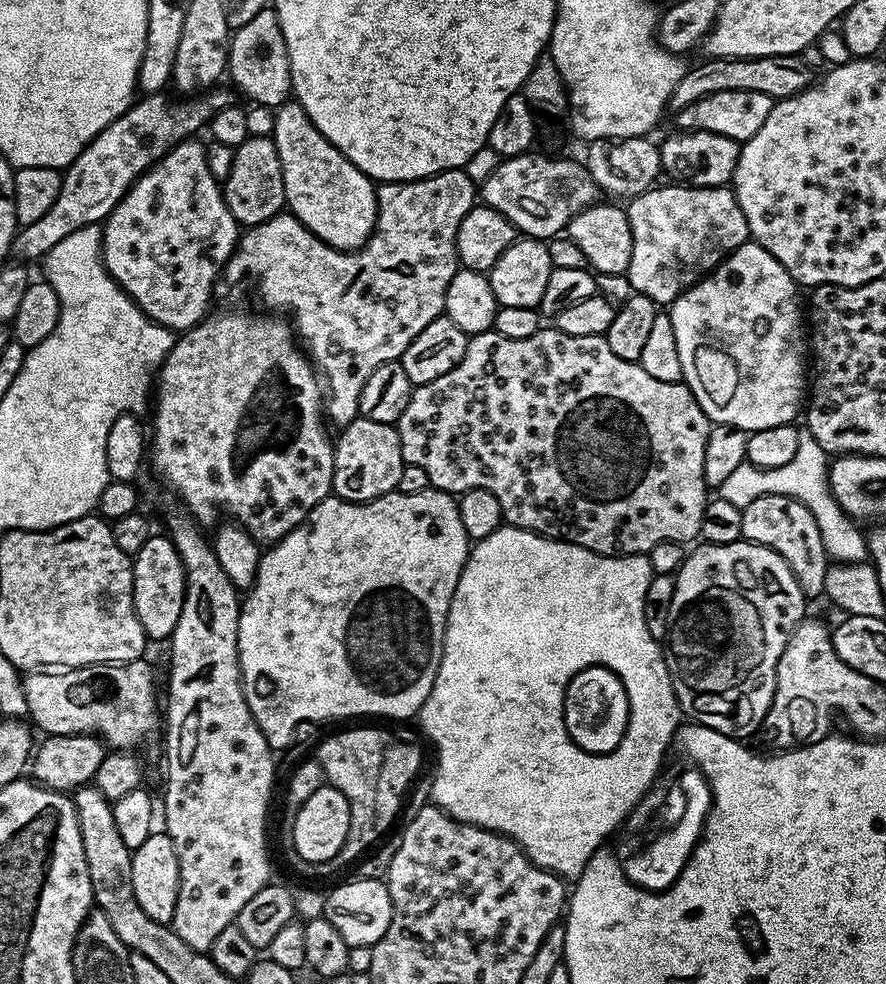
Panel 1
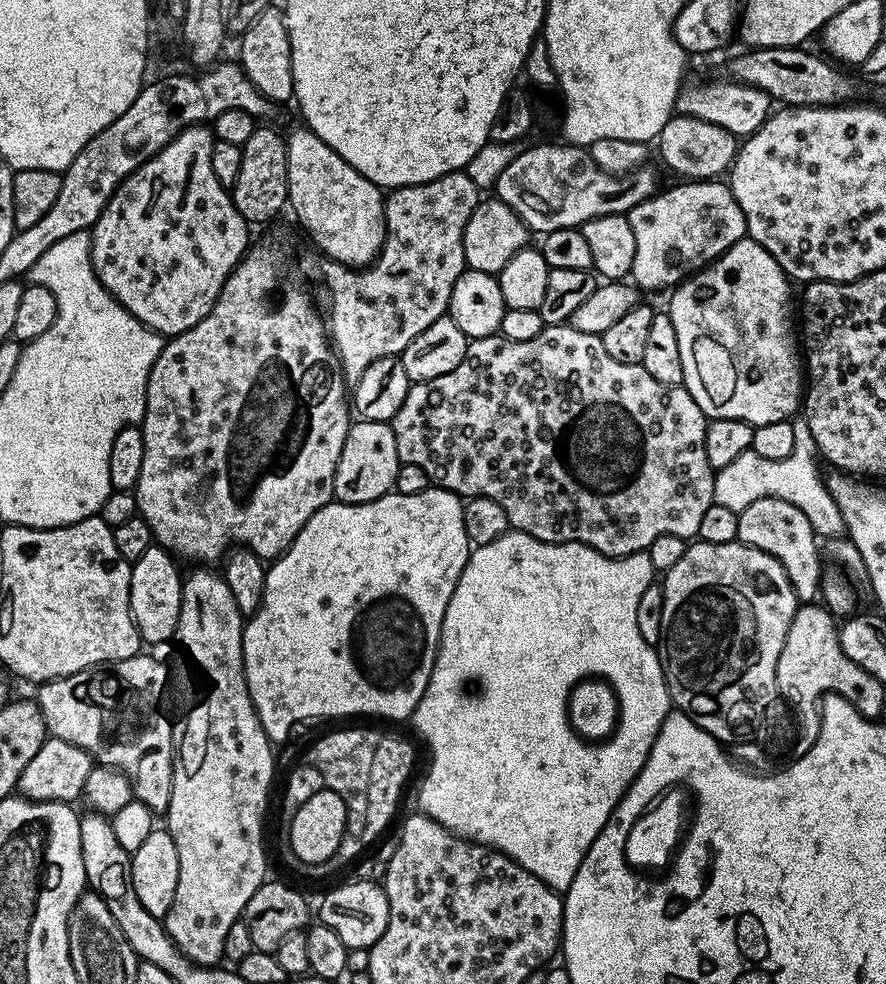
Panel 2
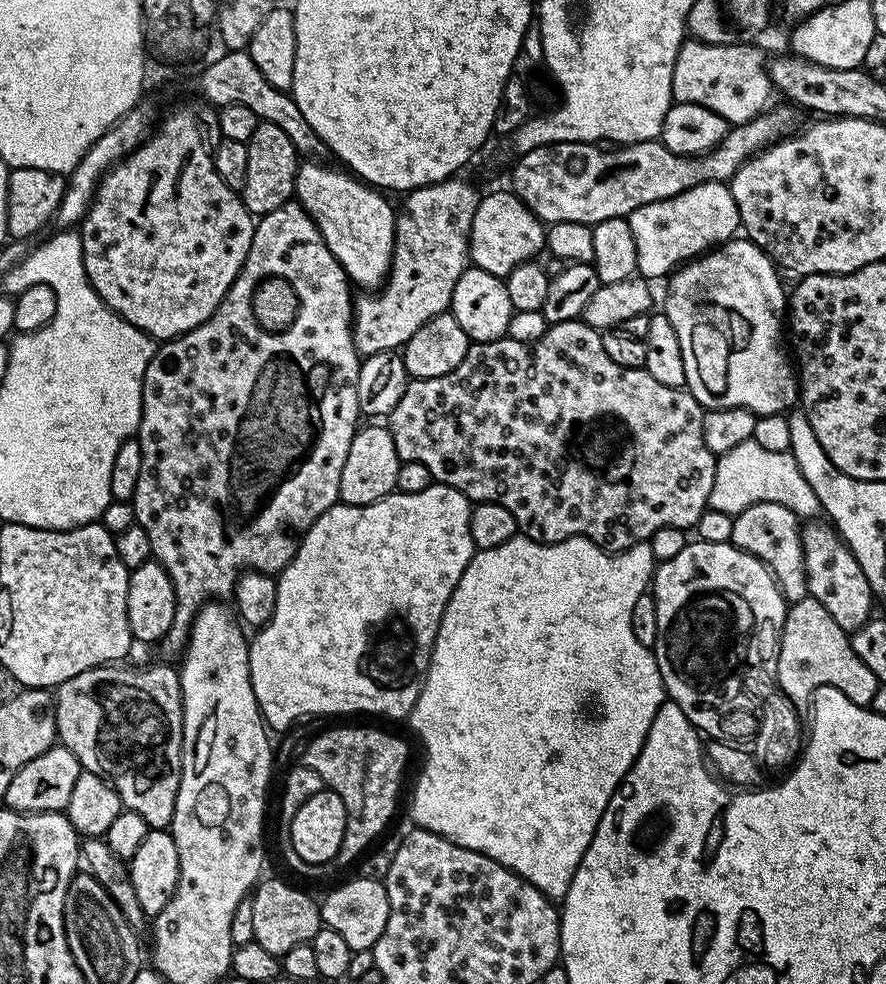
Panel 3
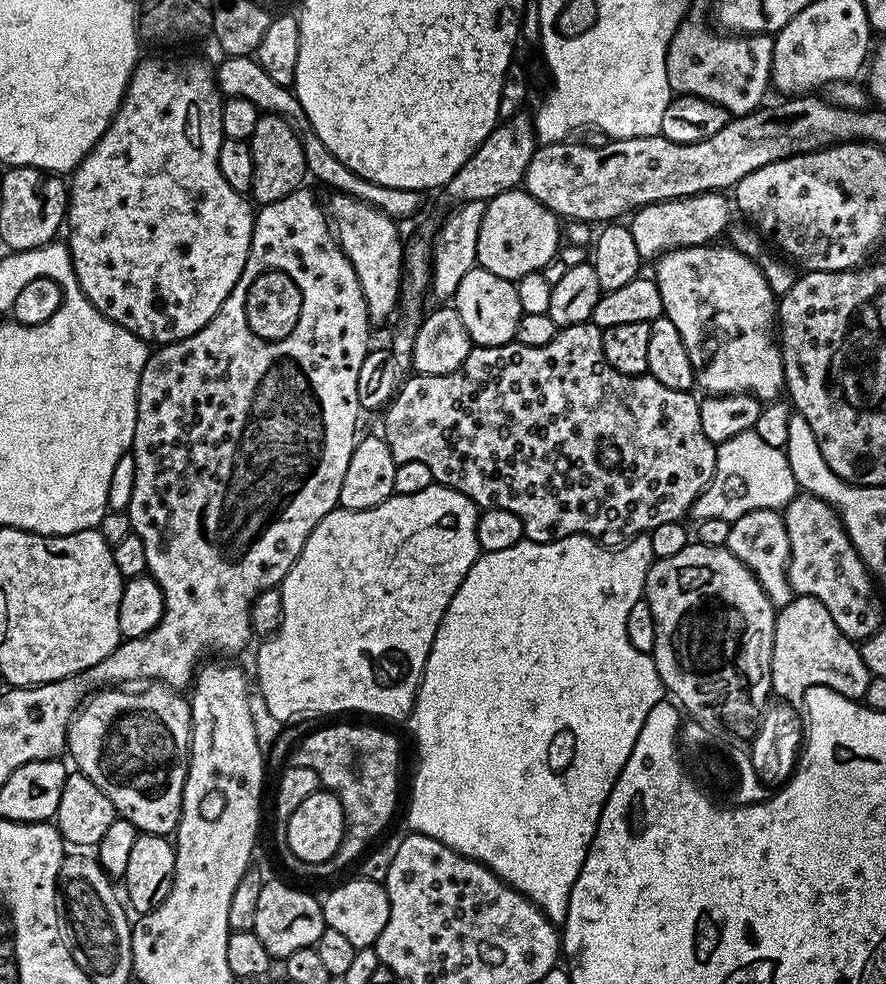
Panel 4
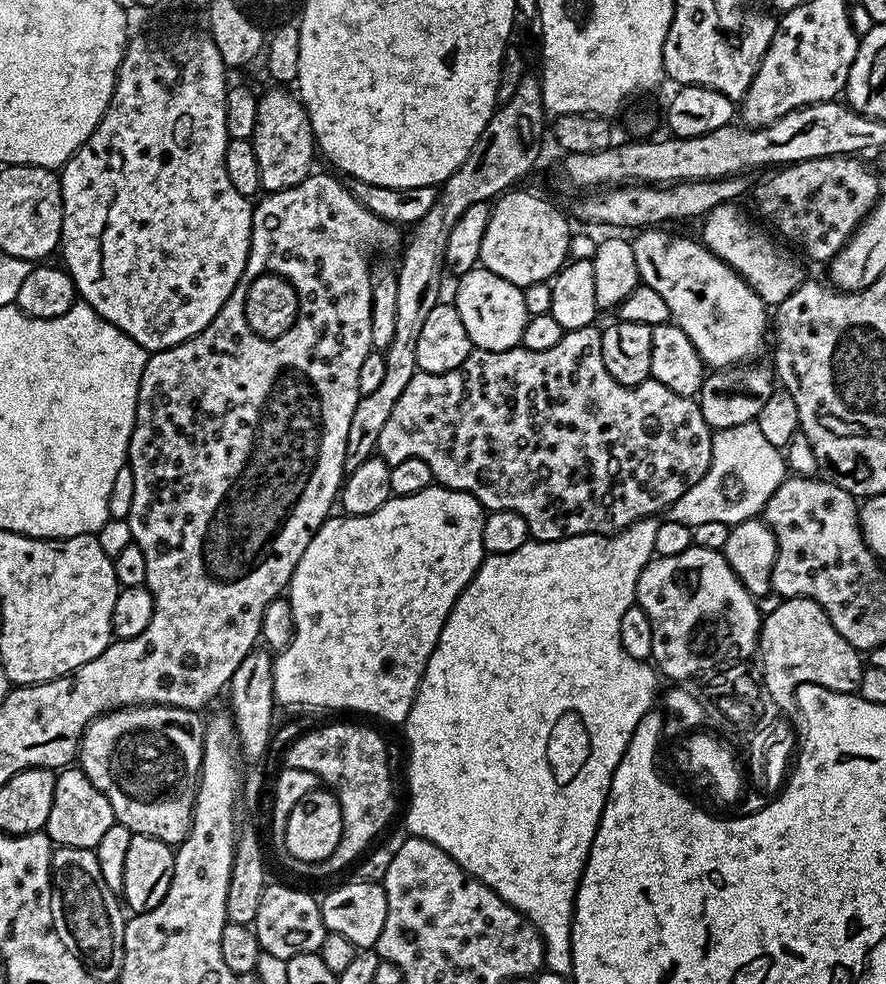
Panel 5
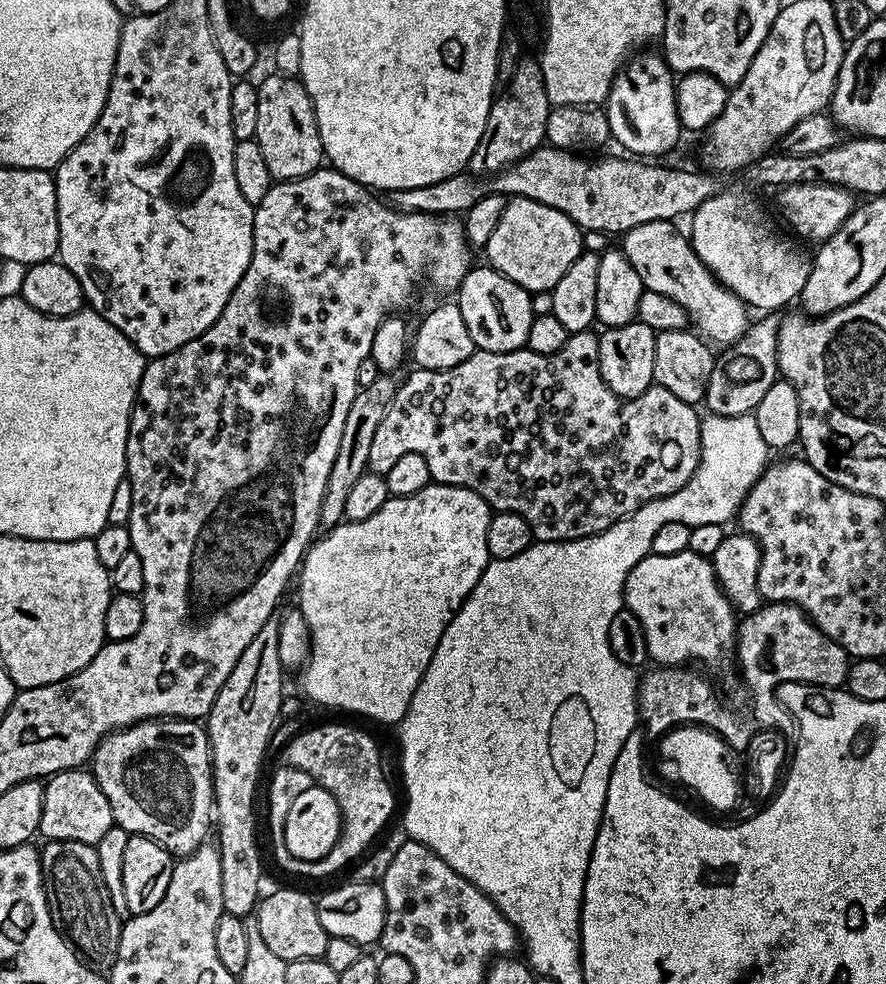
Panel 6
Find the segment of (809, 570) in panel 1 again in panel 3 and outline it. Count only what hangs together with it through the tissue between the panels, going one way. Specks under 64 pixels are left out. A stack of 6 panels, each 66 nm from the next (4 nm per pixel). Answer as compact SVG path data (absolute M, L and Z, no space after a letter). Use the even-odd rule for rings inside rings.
M774 502L750 506L737 514L732 522L732 545L758 558L772 571L772 577L789 605L802 602L802 598L809 596L801 531L801 517L794 515L786 506Z

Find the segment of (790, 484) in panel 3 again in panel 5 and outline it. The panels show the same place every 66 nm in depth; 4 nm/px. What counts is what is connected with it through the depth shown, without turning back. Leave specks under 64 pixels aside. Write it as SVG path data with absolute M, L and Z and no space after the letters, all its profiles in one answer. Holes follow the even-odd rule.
M753 422L742 426L717 428L712 433L712 453L706 474L678 502L667 509L667 519L682 522L687 528L702 526L702 522L740 524L763 513L766 502L786 478L786 456L783 451L770 446Z

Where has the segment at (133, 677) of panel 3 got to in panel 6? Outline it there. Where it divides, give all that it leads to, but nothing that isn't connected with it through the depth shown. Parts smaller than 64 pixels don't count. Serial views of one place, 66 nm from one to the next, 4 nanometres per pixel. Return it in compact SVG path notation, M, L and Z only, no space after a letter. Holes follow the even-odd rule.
M152 726L148 732L148 736L136 736L137 729L121 728L119 732L112 732L104 738L104 741L96 747L96 753L90 761L90 771L96 777L98 786L102 790L102 794L106 794L106 798L110 802L110 810L112 811L112 819L119 827L122 827L133 836L148 836L154 842L158 842L167 852L172 853L173 857L188 856L194 850L198 850L209 839L209 834L214 828L214 793L212 790L212 749L208 746L208 734L203 727L200 726L176 726L180 728L156 728L160 726Z

